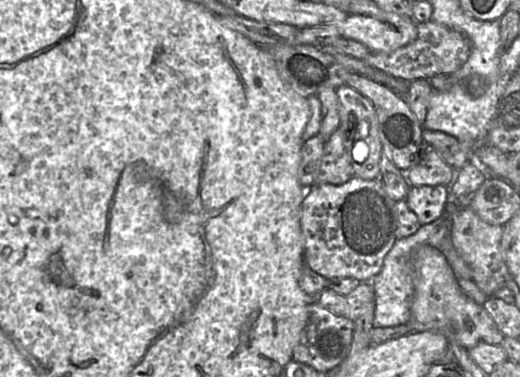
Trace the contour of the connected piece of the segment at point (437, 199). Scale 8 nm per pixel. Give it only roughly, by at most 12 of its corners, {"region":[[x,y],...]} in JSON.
{"region":[[412,186],[405,200],[421,225],[444,214],[449,186]]}

